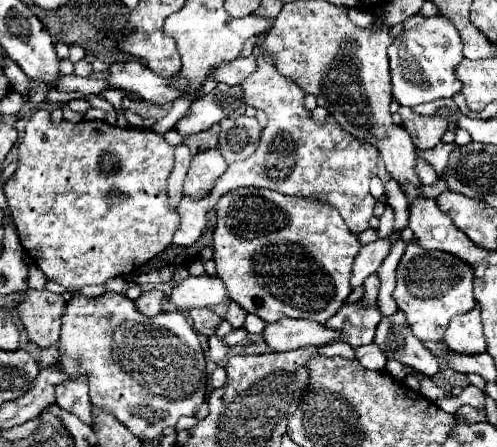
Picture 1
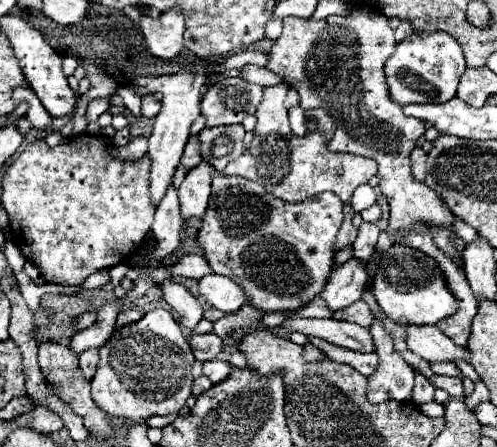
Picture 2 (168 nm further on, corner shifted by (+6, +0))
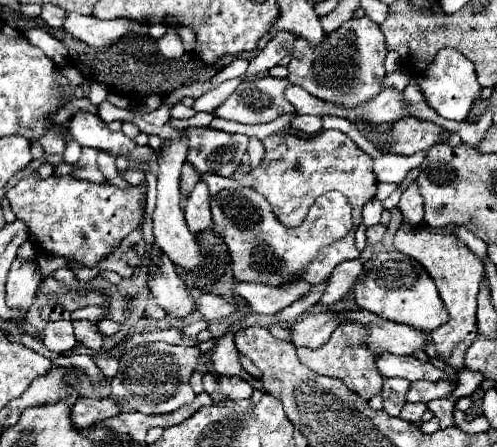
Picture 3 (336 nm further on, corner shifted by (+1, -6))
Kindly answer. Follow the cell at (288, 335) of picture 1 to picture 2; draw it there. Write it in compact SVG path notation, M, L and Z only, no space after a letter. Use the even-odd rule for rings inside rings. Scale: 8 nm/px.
M292 319L292 321L286 321L284 327L288 331L300 331L304 335L322 337L328 343L346 347L350 351L358 351L358 353L376 351L370 329L360 327L356 323L336 321L336 319Z

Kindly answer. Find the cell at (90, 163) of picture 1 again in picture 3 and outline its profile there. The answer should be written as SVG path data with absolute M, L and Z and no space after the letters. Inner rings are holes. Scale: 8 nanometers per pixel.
M37 169L23 175L23 179L7 191L7 199L17 219L27 223L31 241L45 255L63 257L71 267L95 267L111 255L121 241L135 231L145 219L143 197L147 183L119 189L111 183L91 183L73 175L51 175L43 179Z

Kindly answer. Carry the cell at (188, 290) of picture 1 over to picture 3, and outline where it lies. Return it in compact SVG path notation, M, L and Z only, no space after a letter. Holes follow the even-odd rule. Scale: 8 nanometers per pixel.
M295 281L283 287L269 287L269 285L253 285L253 283L235 283L233 293L241 297L253 313L259 315L273 315L283 307L291 305L299 297L307 295L311 285L307 281Z

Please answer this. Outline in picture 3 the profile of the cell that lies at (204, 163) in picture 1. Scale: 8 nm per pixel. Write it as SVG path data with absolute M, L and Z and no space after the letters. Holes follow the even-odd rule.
M201 181L195 185L195 189L191 191L191 195L187 199L185 221L187 221L191 233L199 233L213 225L211 211L209 211L209 191L207 191L207 185Z

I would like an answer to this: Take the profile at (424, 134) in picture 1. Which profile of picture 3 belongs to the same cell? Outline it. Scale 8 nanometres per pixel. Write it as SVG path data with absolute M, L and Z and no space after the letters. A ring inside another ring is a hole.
M417 181L409 183L409 187L403 191L397 207L403 213L405 221L411 223L411 227L417 227L423 223L423 197L419 195Z

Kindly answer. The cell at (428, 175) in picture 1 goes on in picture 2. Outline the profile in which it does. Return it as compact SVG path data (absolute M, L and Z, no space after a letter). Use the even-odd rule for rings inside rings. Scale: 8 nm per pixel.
M456 217L456 221L454 221L454 225L456 225L456 233L466 241L466 243L474 243L476 241L476 233L474 233L474 229L470 229L470 225L466 225L464 221L458 221L458 217Z

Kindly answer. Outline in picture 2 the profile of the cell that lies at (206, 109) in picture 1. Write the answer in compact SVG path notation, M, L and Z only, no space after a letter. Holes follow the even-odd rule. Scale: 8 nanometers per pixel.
M228 77L210 87L202 101L202 115L208 127L242 123L246 115L254 115L262 101L262 87L240 77Z

